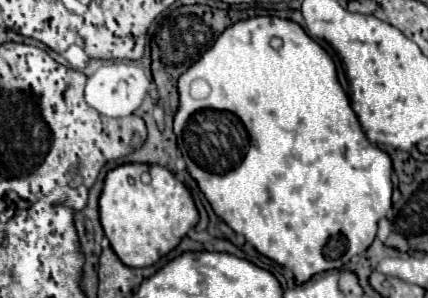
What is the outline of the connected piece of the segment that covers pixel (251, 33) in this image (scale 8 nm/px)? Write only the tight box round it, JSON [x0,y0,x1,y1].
[174,16,392,282]

